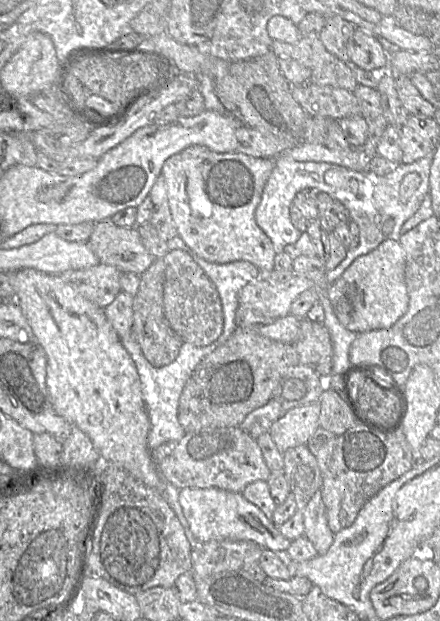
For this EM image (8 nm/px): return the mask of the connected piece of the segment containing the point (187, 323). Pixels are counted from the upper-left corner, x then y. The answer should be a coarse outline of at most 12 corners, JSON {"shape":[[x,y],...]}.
{"shape":[[183,250],[165,262],[164,314],[184,343],[223,330],[219,293]]}

